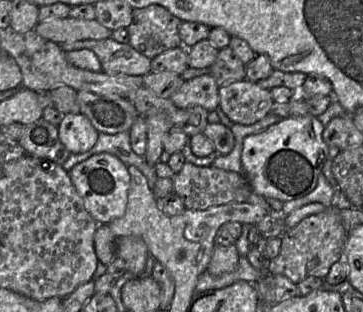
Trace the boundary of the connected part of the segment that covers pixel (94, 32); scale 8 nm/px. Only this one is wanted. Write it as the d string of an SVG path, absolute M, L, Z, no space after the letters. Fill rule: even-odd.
M70 16L39 22L34 31L57 44L81 40L101 40L112 36L112 30L101 25L96 19L77 19Z

